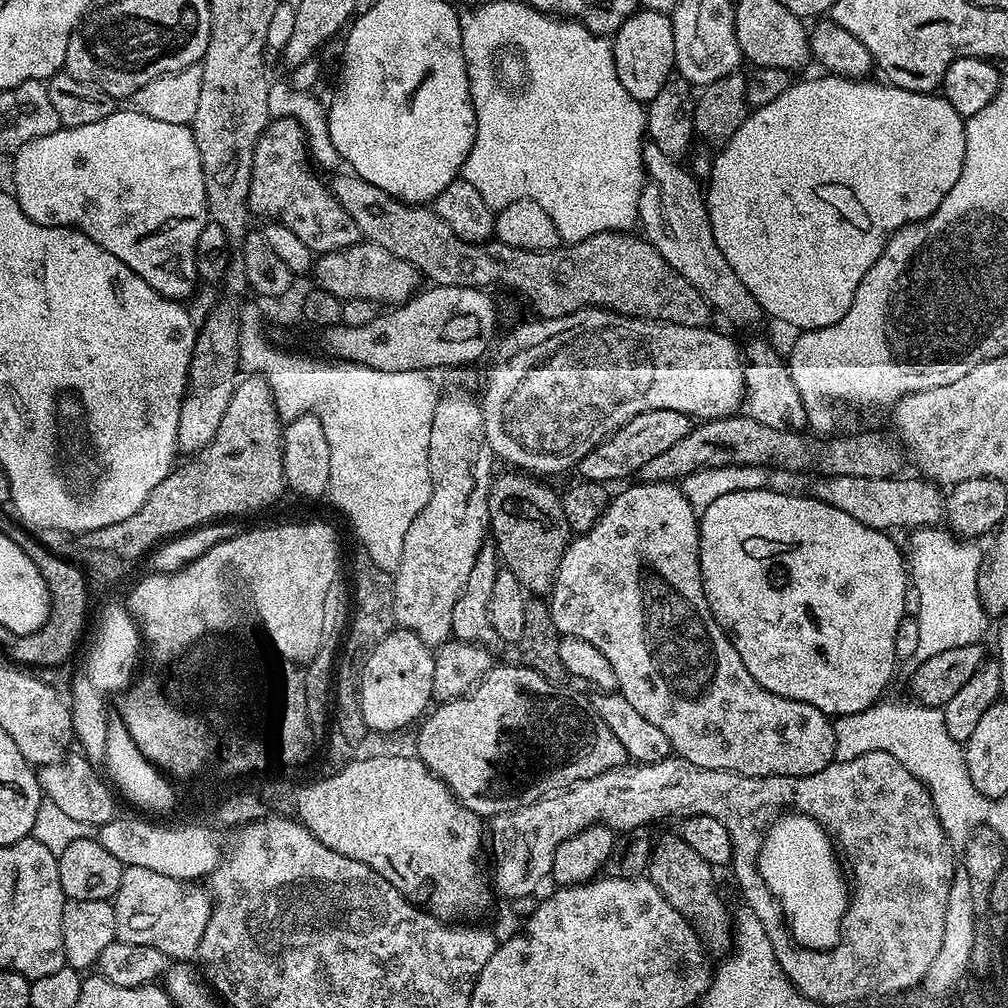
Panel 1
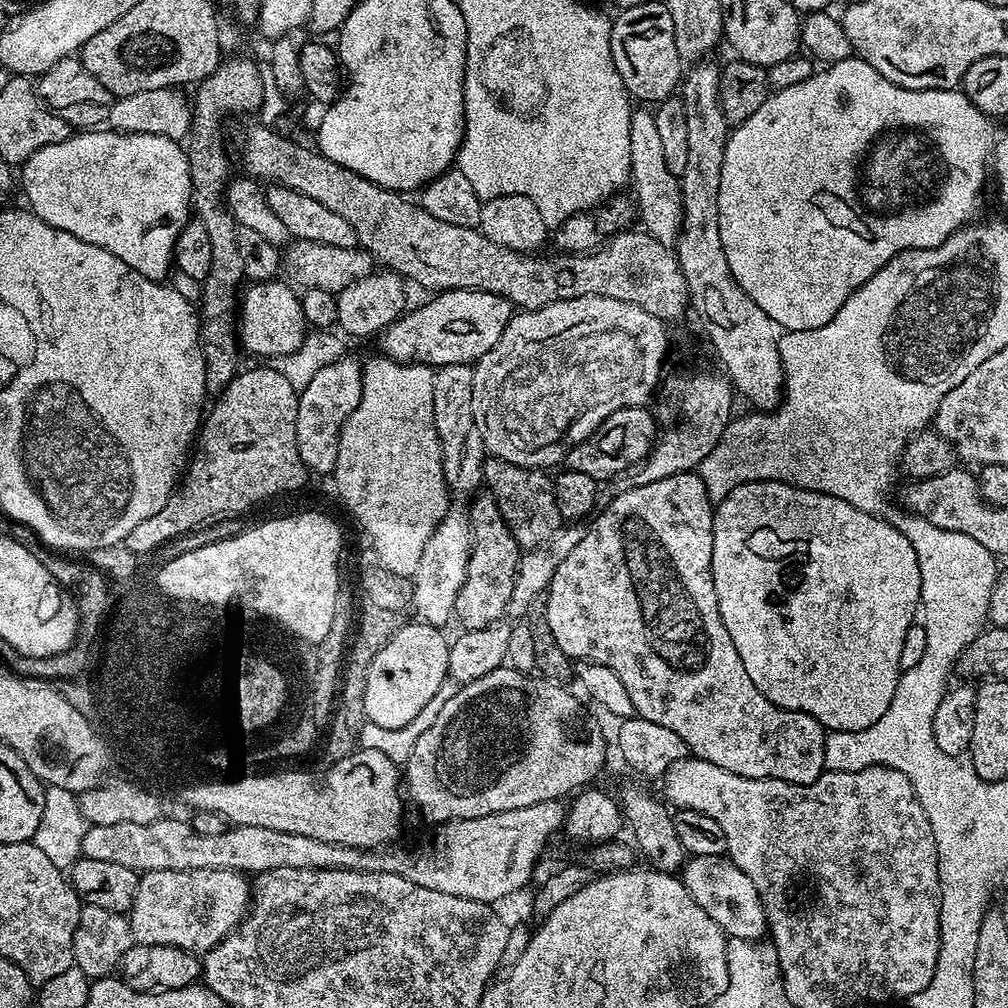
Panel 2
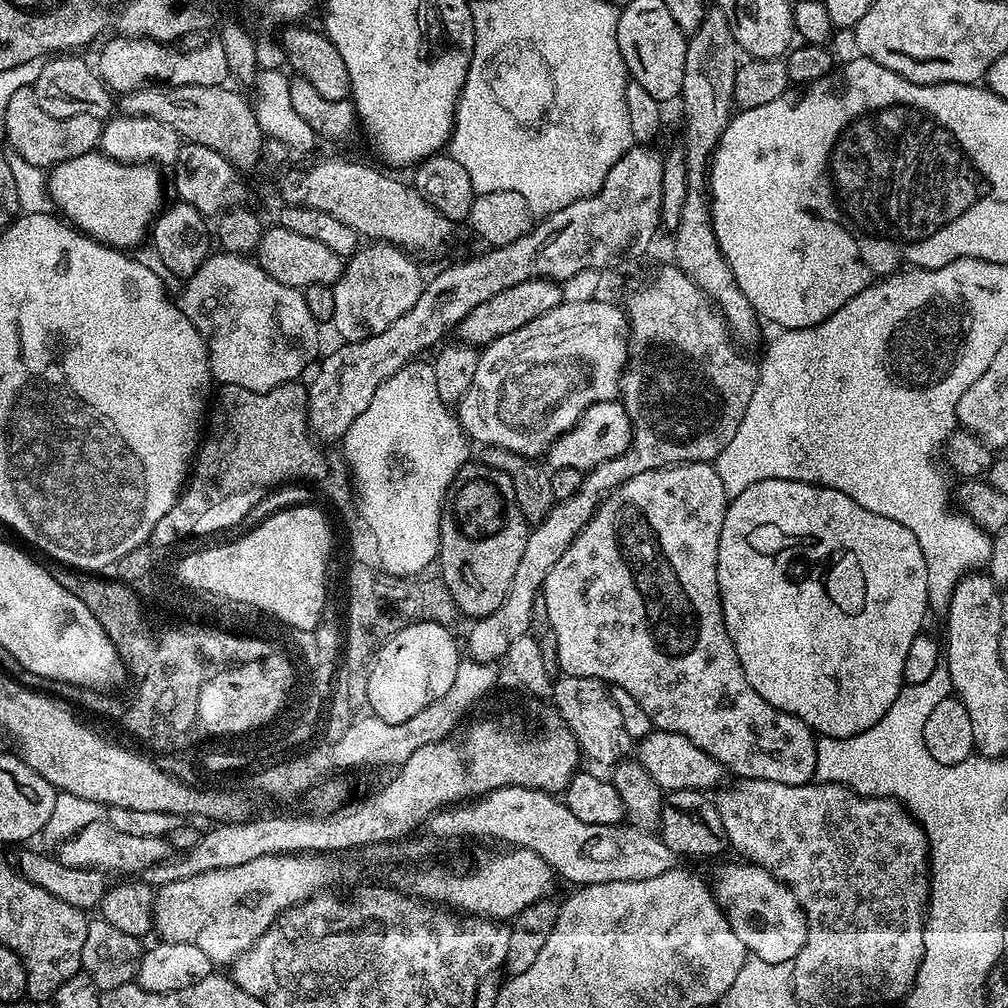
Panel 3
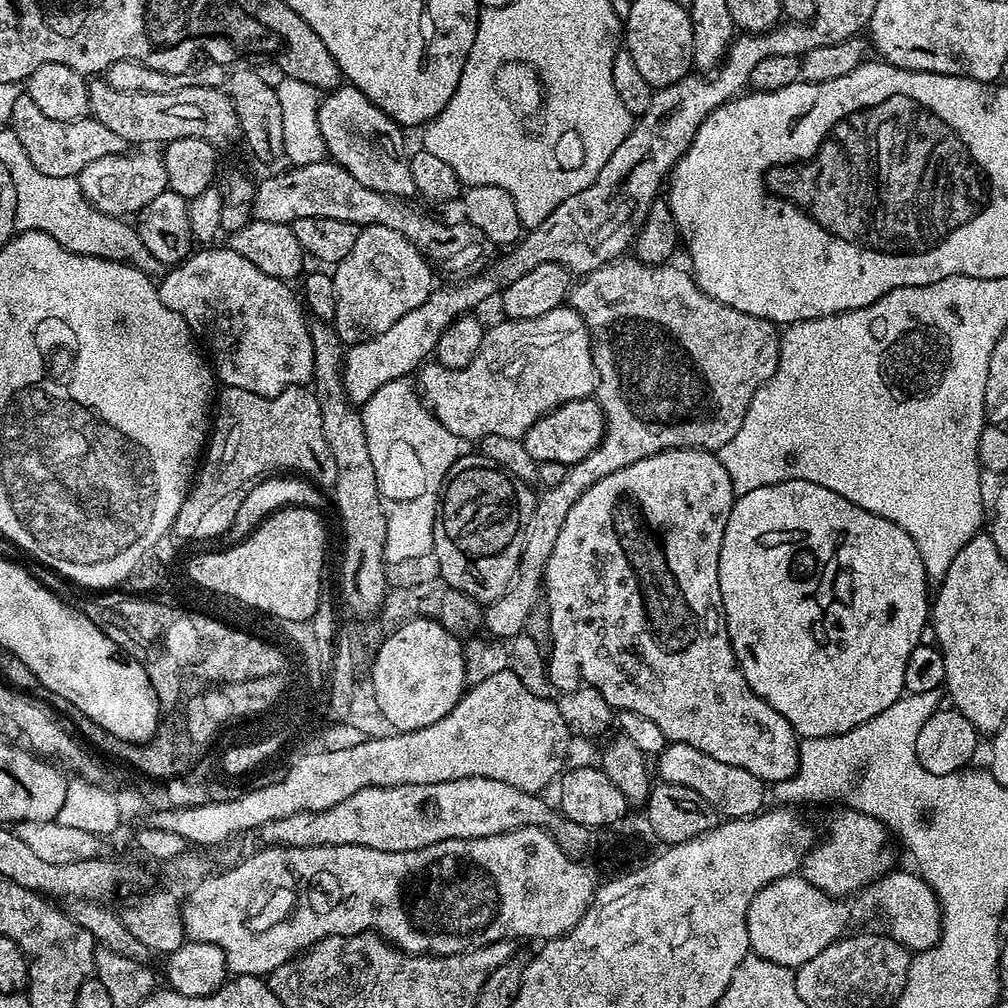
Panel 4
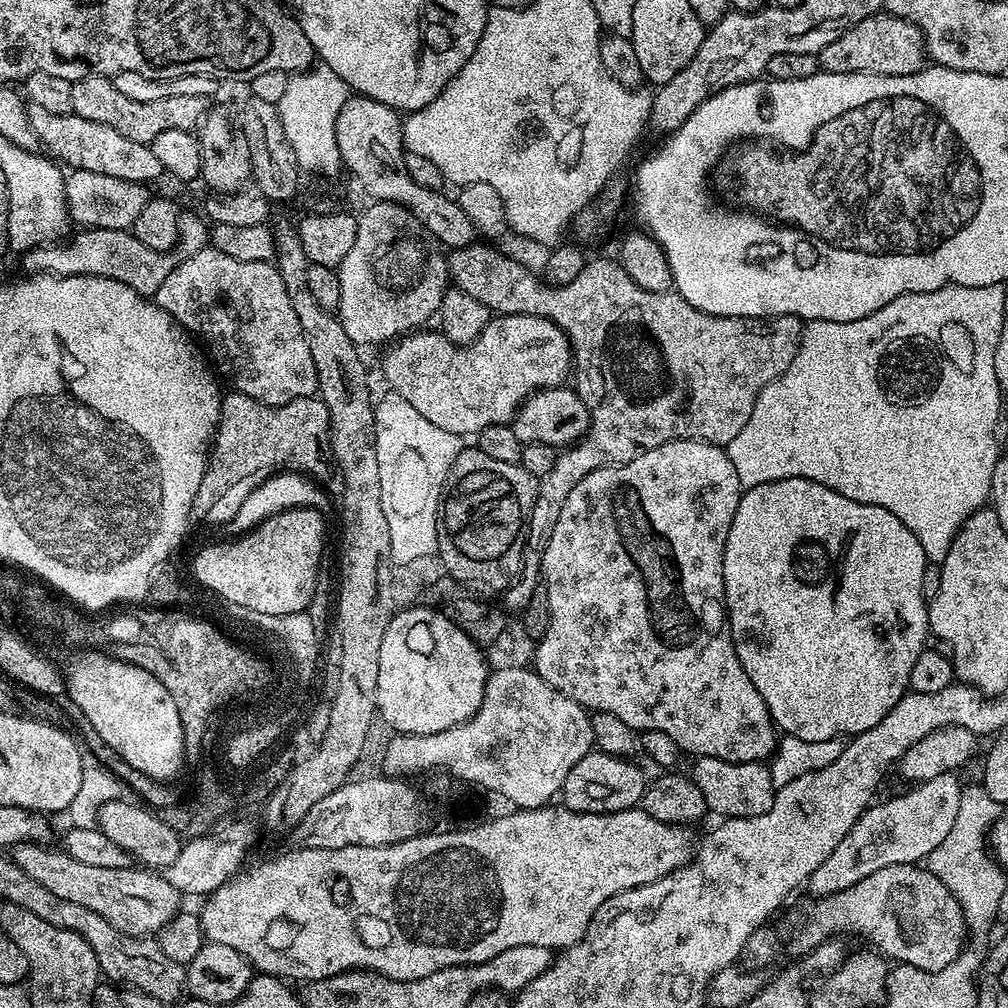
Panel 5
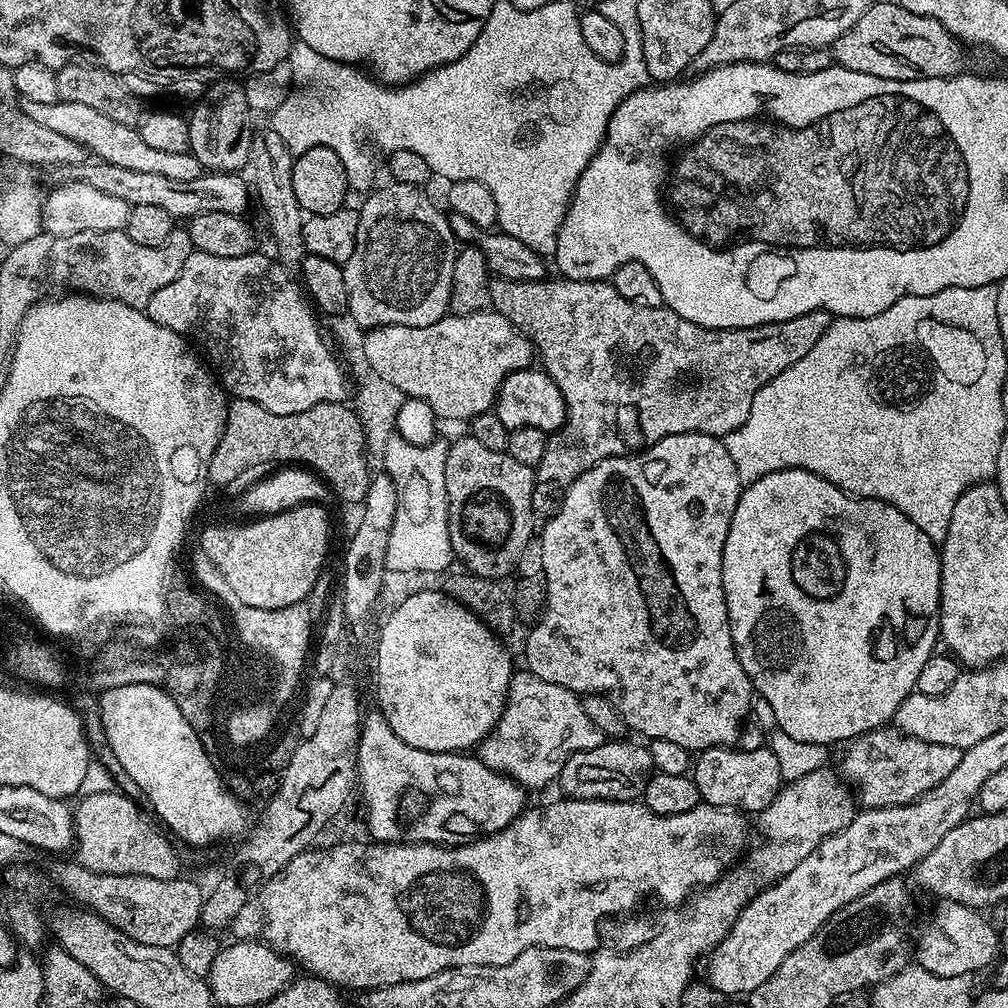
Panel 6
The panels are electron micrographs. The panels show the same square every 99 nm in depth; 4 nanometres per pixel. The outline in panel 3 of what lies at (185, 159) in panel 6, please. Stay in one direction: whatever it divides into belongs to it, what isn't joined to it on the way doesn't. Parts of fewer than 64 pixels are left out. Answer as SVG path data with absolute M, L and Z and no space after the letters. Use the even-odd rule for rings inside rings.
M23 88L14 93L6 106L6 122L2 125L2 132L8 139L7 147L11 151L17 152L33 166L50 170L56 164L93 151L100 143L101 127L101 120L90 118L90 114L74 114L74 118L54 118L46 114L42 106L38 106L31 88Z

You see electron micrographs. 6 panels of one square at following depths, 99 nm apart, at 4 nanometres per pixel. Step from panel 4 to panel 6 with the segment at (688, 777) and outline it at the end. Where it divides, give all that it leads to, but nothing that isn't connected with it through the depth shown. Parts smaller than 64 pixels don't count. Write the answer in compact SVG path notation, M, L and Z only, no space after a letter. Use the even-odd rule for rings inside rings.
M740 746L726 748L708 748L695 757L690 769L692 781L698 786L698 794L705 804L712 804L716 808L731 808L745 814L759 814L779 794L782 781L778 770L778 758L774 758L771 747L748 748L743 752Z

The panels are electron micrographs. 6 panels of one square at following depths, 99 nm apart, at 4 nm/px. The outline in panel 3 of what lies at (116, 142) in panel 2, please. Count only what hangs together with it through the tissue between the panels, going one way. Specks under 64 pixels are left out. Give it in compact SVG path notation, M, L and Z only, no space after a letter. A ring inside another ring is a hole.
M99 150L54 165L47 173L47 190L55 211L86 236L128 250L143 245L151 224L165 207L164 180L151 163L123 164Z

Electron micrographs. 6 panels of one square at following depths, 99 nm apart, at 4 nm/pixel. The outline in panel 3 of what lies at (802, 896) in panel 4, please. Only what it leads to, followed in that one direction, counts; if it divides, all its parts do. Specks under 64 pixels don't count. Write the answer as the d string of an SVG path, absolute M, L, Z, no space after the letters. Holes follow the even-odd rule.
M739 862L740 864L724 864L716 872L716 877L711 877L710 887L720 908L726 914L730 922L730 930L738 934L742 946L746 946L749 957L762 962L786 962L791 964L797 954L802 950L806 942L806 918L800 903L794 898L794 894L778 878L774 878L764 868L751 862Z

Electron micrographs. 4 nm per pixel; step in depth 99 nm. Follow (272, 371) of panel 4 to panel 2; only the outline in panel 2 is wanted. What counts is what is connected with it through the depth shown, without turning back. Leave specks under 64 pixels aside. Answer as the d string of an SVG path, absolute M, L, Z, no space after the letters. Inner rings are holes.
M280 278L261 280L249 283L243 289L238 300L238 340L245 353L283 358L303 346L305 335L306 325L300 298L291 283Z

